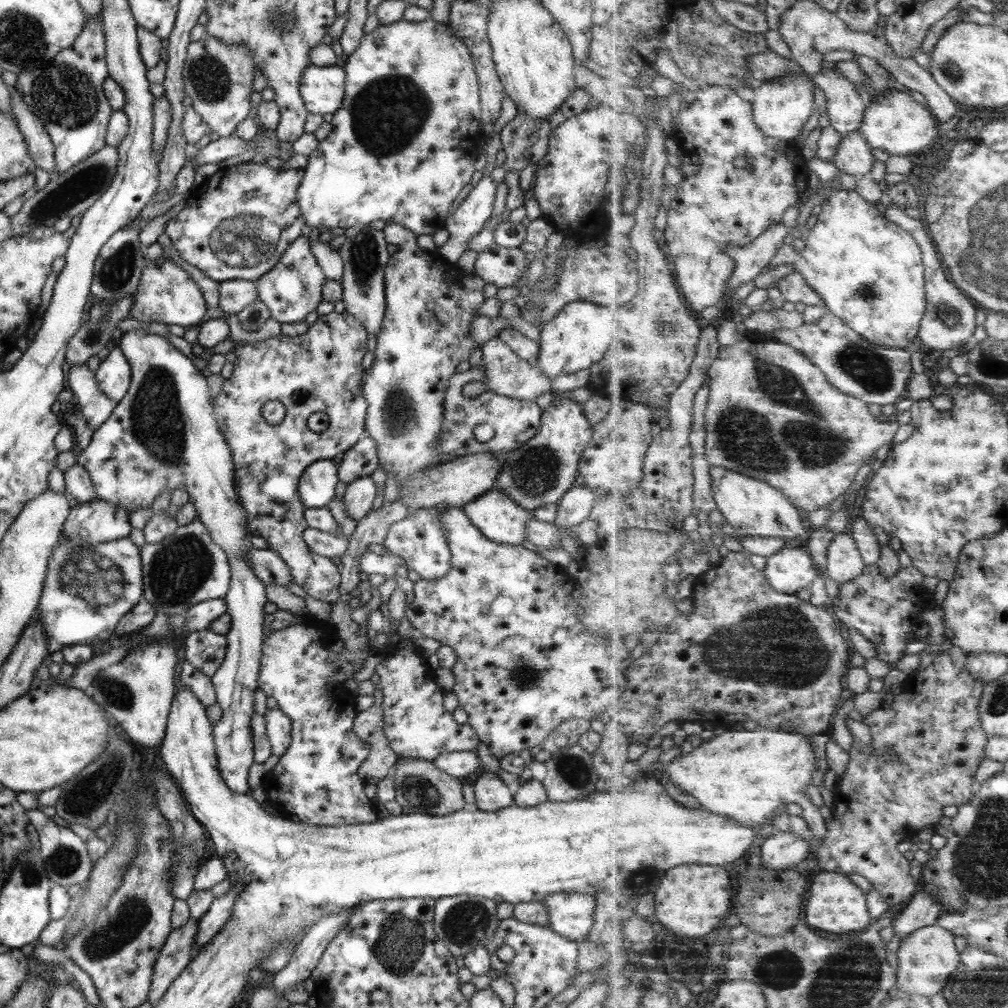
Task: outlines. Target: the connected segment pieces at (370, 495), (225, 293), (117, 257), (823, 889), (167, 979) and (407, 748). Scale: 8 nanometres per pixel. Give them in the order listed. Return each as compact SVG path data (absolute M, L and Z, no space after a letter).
M363 476L351 480L342 497L344 511L349 520L357 523L371 511L376 488L371 476Z
M229 280L219 283L218 307L227 313L237 313L258 298L257 281Z
M187 193L173 195L166 201L155 203L148 202L133 220L134 224L127 224L109 236L109 238L98 248L97 256L93 261L93 276L90 282L90 300L121 300L135 292L137 283L140 280L146 254L146 246L141 245L137 240L137 234L147 222L154 216L165 213L171 206L187 196Z
M823 871L811 880L809 904L806 904L806 922L815 927L835 934L863 931L871 926L874 918L870 915L867 895L847 875Z
M191 916L176 929L171 929L171 932L165 937L165 940L160 948L160 952L155 960L153 966L153 972L151 975L151 986L148 990L146 1002L149 1004L155 1004L159 1001L165 992L169 989L169 986L173 983L173 980L177 978L186 965L189 965L193 956L194 936L197 934L198 920L191 918Z
M390 647L386 659L374 670L381 680L378 692L382 695L382 729L389 748L401 759L431 762L447 752L474 752L479 743L478 735L465 721L458 721L453 713L443 709L441 704L445 692L437 688L434 671L424 660L411 648L398 650Z

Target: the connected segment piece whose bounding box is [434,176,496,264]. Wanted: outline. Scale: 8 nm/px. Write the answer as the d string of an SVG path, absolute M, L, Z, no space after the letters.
M483 176L479 179L477 184L468 192L465 198L457 205L457 208L449 216L445 217L444 229L448 232L448 239L442 246L435 248L434 254L442 257L449 263L455 263L461 253L466 250L466 242L477 234L483 223L491 216L494 206L494 194L496 191L496 183L493 182L489 176Z

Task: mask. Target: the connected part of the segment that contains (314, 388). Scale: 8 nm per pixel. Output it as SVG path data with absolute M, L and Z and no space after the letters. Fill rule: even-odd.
M331 311L325 315L319 315L314 323L308 325L306 332L296 335L288 336L280 333L277 337L270 337L263 341L255 341L254 343L247 343L239 349L232 349L237 356L237 360L234 363L234 367L230 376L223 381L221 389L218 394L212 399L212 411L217 423L217 428L221 431L221 434L224 436L225 442L228 444L228 447L231 451L232 461L234 464L233 470L233 488L235 488L235 496L241 504L241 508L245 510L245 526L248 527L247 534L249 537L259 537L263 538L267 544L266 549L271 552L275 552L286 566L289 567L290 575L293 577L293 580L301 590L304 590L307 596L311 596L313 600L321 600L321 602L332 603L338 597L340 592L340 572L337 571L337 568L330 559L318 556L317 554L311 553L307 549L307 545L303 543L303 529L306 526L303 512L305 508L302 506L302 502L299 500L297 495L297 484L299 483L299 477L303 473L303 469L306 466L309 466L314 460L329 460L333 456L337 456L339 453L344 453L346 450L349 450L362 436L365 435L366 430L364 429L364 418L366 415L366 402L364 396L362 395L361 382L364 377L365 371L361 367L361 358L366 352L366 335L367 331L362 327L362 324L359 321L356 321L348 312L335 312ZM277 400L285 407L284 417L281 419L279 424L270 425L264 421L264 418L261 415L260 408L264 402ZM312 412L323 412L327 416L327 427L325 430L320 433L313 432L309 430L305 422L307 418L311 416Z

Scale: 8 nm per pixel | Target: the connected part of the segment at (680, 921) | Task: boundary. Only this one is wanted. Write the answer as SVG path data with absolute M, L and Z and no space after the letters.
M682 864L664 873L661 888L658 887L655 892L655 918L663 922L677 936L691 936L691 938L709 936L711 938L713 936L711 932L723 922L731 908L731 898L733 898L731 894L733 894L733 884L725 868L702 864Z

